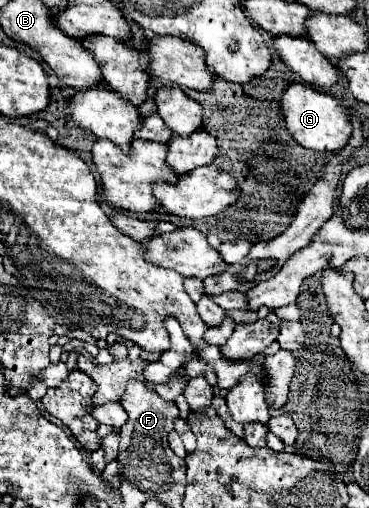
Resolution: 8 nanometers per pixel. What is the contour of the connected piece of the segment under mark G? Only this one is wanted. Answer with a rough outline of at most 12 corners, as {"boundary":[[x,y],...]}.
{"boundary":[[304,83],[282,91],[292,137],[312,151],[340,151],[346,107]]}

